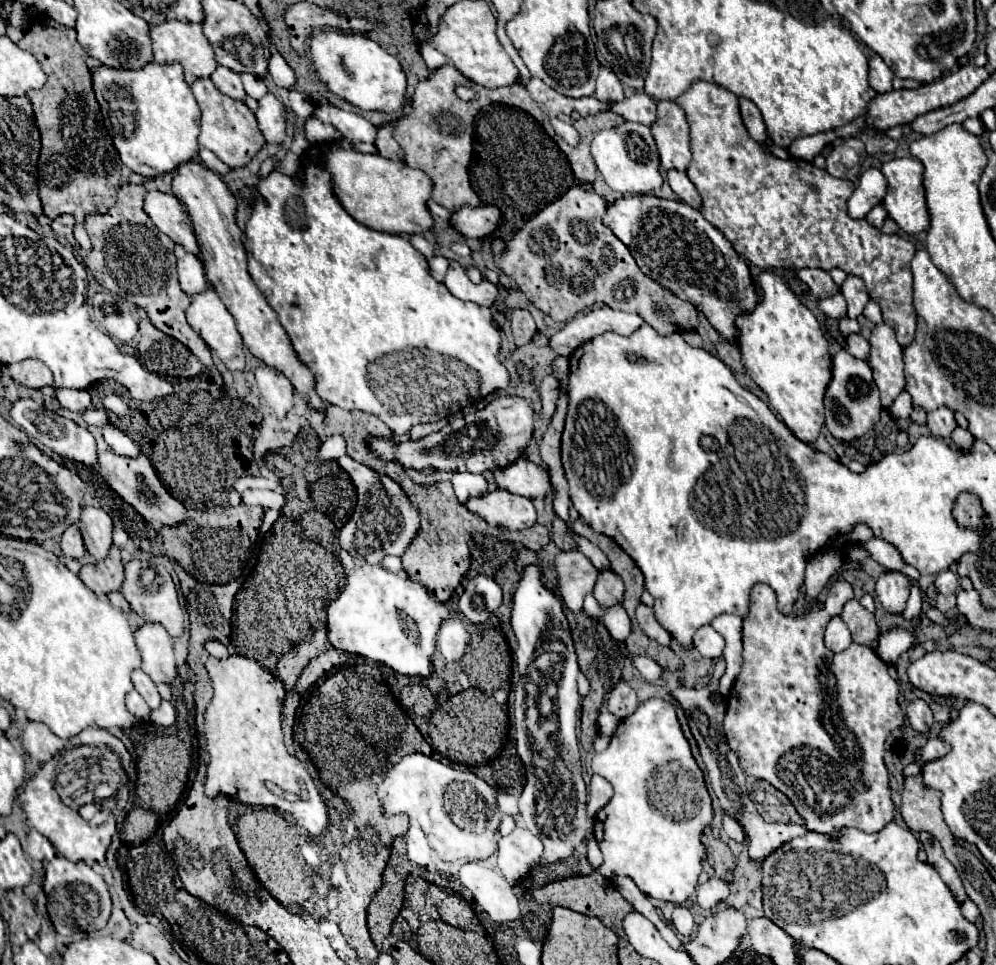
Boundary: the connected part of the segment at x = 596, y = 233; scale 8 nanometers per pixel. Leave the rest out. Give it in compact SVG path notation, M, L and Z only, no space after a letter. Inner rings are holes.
M580 186L570 188L560 200L530 218L510 240L492 240L496 266L554 322L570 322L580 310L590 308L594 302L604 302L614 310L642 316L662 336L696 330L696 308L640 272L630 250L602 224L606 208L606 200L596 192ZM656 304L670 312L656 310Z

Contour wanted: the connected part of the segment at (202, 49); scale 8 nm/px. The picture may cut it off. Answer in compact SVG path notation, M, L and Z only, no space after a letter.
M164 22L160 26L152 26L152 48L154 48L154 60L158 64L182 64L184 68L184 80L192 84L198 78L208 78L214 68L218 66L214 58L214 50L206 36L202 34L202 24L192 24L192 22Z

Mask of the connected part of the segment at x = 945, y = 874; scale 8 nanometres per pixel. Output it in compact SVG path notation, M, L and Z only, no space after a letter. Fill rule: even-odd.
M926 834L926 840L924 840L924 850L928 854L928 862L936 868L936 872L940 874L940 878L948 884L948 888L952 890L952 894L956 896L958 902L964 902L966 900L966 892L964 892L964 886L962 886L962 880L956 872L956 868L950 864L950 860L944 856L938 840L930 834Z

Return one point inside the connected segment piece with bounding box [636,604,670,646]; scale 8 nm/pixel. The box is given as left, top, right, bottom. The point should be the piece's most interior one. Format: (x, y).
(646, 619)

